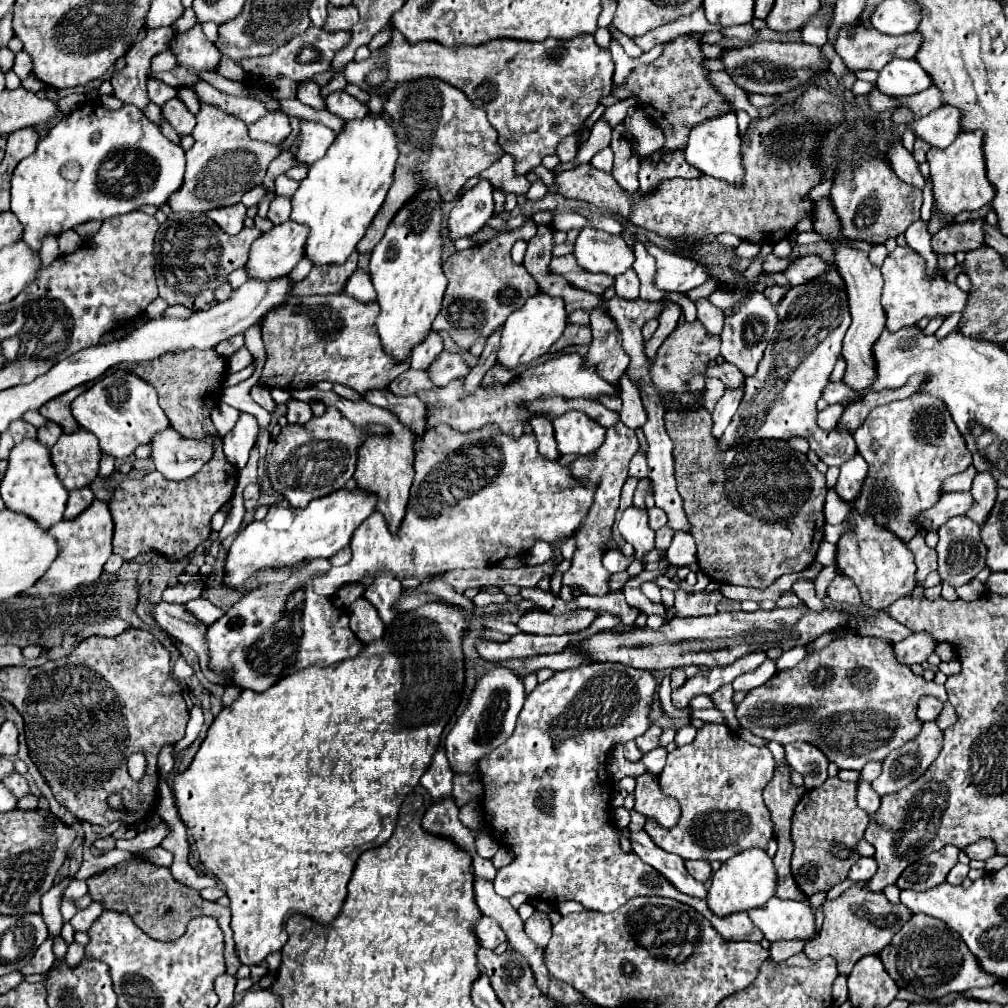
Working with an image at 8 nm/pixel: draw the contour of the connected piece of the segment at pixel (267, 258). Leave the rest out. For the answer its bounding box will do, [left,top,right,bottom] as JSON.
[246,221,308,279]

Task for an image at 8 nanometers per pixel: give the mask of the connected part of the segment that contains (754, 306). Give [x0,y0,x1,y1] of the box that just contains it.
[720,293,778,377]

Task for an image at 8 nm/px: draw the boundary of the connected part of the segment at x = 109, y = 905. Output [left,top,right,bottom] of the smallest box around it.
[88,861,242,975]

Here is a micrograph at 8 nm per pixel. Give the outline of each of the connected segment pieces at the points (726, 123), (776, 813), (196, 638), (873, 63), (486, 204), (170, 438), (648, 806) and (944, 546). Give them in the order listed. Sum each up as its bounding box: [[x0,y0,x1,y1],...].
[[684,111,742,183],[764,765,810,905],[152,601,220,683],[834,25,922,71],[448,179,494,239],[150,427,212,481],[634,773,678,827],[936,515,988,587]]

